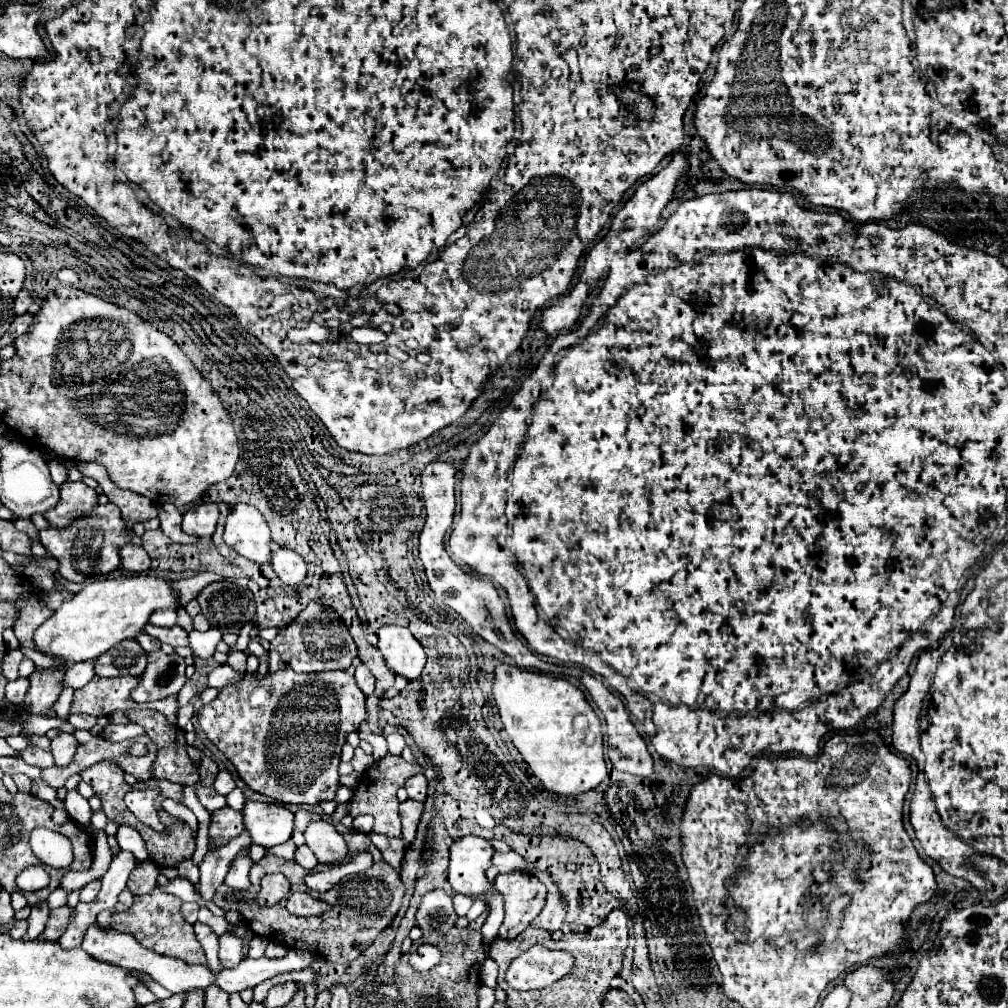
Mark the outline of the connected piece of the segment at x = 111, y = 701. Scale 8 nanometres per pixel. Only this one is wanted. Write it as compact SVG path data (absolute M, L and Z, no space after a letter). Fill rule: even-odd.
M94 676L88 686L74 692L72 708L142 708L142 704L132 702L130 692L136 688L140 678L100 678Z

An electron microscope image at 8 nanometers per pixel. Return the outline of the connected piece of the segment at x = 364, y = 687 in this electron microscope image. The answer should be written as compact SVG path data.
M360 662L360 664L356 666L354 678L356 678L356 682L358 682L360 690L362 690L366 696L370 696L370 694L374 692L374 676L372 676L372 672L366 668L366 664L362 664L362 662Z

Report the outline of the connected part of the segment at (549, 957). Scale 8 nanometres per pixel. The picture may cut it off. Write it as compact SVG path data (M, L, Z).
M532 946L516 960L512 960L506 982L516 990L548 988L572 970L572 954L566 950L550 950L546 946Z

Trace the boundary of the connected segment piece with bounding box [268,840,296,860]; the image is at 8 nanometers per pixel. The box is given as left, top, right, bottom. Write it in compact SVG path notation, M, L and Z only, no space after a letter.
M288 840L288 842L280 844L278 850L268 850L268 852L274 854L274 856L280 856L280 858L284 858L284 860L292 860L292 858L294 858L294 850L296 850L296 844L294 844L292 840Z

